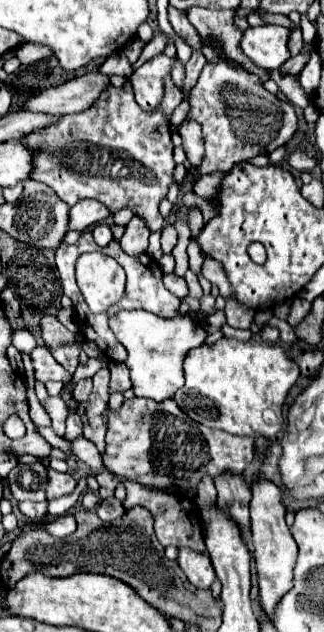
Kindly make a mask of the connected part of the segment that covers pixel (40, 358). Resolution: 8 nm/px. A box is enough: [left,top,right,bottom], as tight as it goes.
[31,347,71,383]

